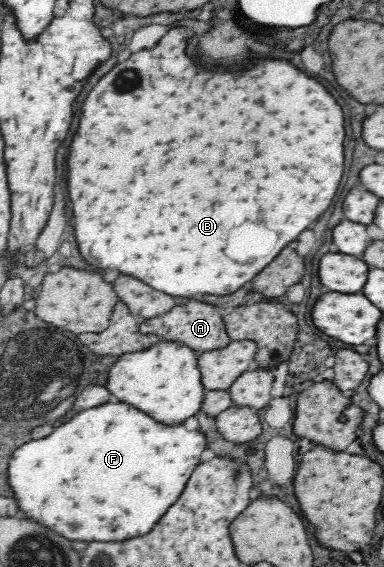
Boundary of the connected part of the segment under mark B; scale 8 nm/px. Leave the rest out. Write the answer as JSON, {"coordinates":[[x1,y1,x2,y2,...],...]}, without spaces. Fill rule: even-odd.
{"coordinates":[[184,27,168,29,163,38,151,50,131,53,131,58,117,64,105,74,97,86,85,98,81,108,81,120,77,134,69,146,67,158,67,192,73,202,75,238,83,260,91,262,97,270,119,270,133,276,151,288,169,296,209,294,227,296,253,281,289,242,311,226,331,204,341,176,343,176,343,140,345,140,345,118,335,98,313,78,299,72,291,62,255,60,249,68,239,72,225,70,199,70,191,56,187,56,187,40,191,33]]}

